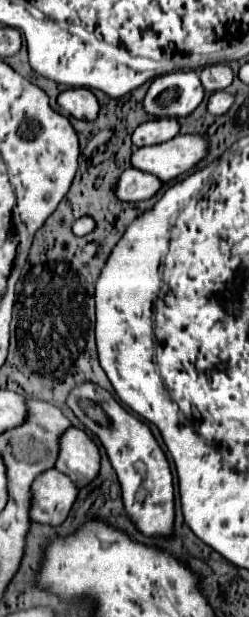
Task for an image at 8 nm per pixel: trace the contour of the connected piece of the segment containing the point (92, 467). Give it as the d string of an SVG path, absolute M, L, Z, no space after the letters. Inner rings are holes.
M71 427L59 437L55 469L65 473L75 485L87 485L99 473L99 449L83 429Z

